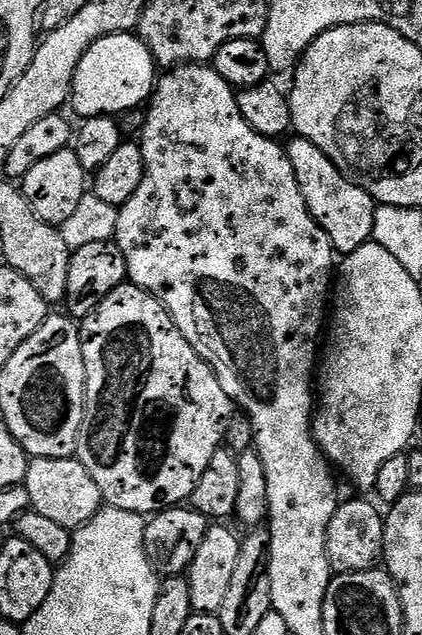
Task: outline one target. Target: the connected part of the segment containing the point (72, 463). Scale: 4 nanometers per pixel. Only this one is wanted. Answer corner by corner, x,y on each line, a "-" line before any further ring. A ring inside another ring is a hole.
80,458
71,459
33,459
25,474
24,484
27,493
31,493
32,510
43,513
50,521
59,521
59,525
76,529
97,516
102,510
103,500
99,485
87,473

